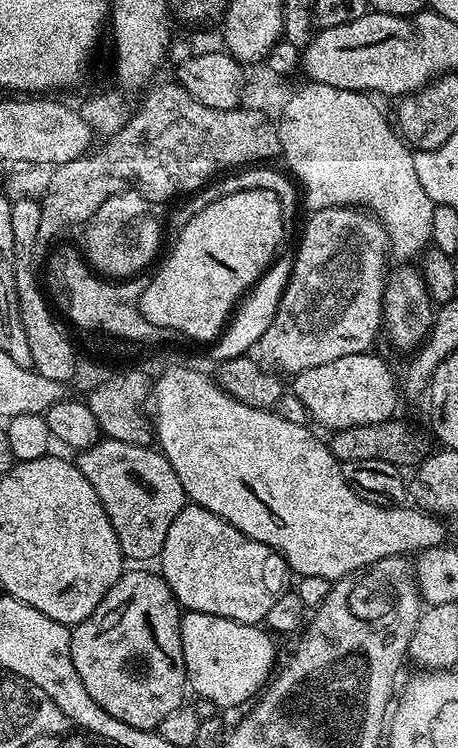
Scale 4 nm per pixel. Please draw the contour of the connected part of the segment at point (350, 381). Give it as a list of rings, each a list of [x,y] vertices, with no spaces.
[[[371,351],[346,354],[346,358],[334,358],[334,362],[326,362],[326,366],[295,373],[291,391],[302,398],[302,406],[306,406],[309,417],[329,430],[391,420],[397,415],[398,380],[392,377],[386,361],[372,355]]]

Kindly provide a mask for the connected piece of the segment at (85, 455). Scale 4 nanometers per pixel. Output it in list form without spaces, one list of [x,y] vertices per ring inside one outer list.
[[[101,438],[94,446],[83,449],[77,456],[80,457],[75,457],[74,463],[86,482],[94,486],[94,494],[98,494],[98,502],[102,502],[106,510],[110,526],[114,526],[114,534],[118,534],[120,549],[125,557],[129,561],[155,561],[166,542],[166,534],[170,534],[170,526],[174,526],[174,518],[178,518],[178,514],[186,506],[182,482],[178,482],[178,474],[174,474],[164,453],[152,446]]]

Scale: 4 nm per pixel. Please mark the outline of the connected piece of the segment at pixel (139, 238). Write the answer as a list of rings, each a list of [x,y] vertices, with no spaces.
[[[123,192],[116,194],[114,198],[106,198],[106,202],[102,202],[93,216],[75,229],[75,247],[84,257],[84,263],[101,277],[132,276],[135,272],[142,271],[155,258],[156,251],[160,248],[160,216],[156,212],[159,212],[157,205],[137,192]]]

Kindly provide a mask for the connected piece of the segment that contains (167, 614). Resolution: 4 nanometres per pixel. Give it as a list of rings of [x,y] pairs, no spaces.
[[[128,570],[120,575],[118,582],[114,582],[114,586],[106,594],[106,598],[102,598],[100,605],[81,624],[77,624],[71,629],[70,658],[74,662],[74,670],[78,670],[78,678],[82,678],[82,686],[86,686],[86,694],[90,694],[90,698],[94,698],[94,702],[98,702],[98,706],[102,706],[102,710],[106,710],[106,714],[126,722],[126,726],[138,726],[139,728],[156,730],[159,729],[162,718],[166,718],[166,714],[178,710],[185,703],[184,688],[186,692],[188,674],[184,670],[182,634],[180,633],[182,609],[176,603],[176,596],[170,590],[170,586],[165,582],[164,577],[155,571],[152,572],[131,572],[131,570]]]

